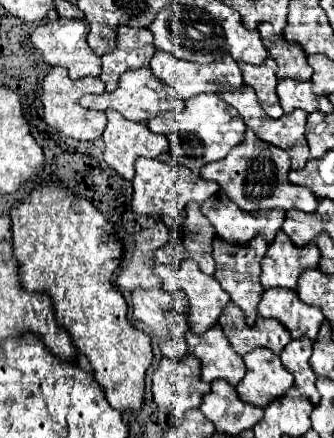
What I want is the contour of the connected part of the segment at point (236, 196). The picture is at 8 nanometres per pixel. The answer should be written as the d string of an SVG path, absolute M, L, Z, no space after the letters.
M246 130L246 136L242 144L238 144L224 160L206 164L200 170L200 176L206 180L214 180L220 184L220 190L234 200L242 210L266 210L266 208L282 208L282 210L304 210L314 212L318 208L318 198L302 186L288 182L290 172L290 156L288 152L260 142L254 142L254 136L250 130Z

